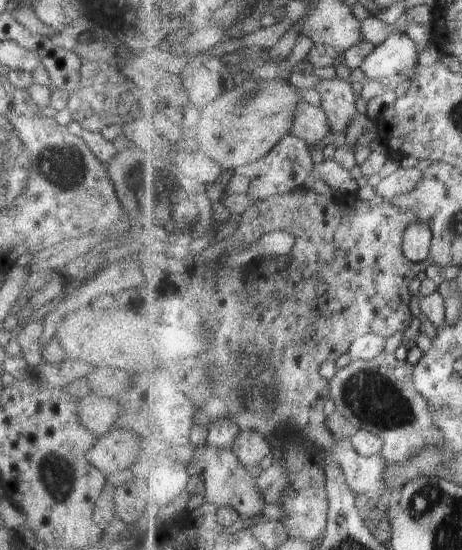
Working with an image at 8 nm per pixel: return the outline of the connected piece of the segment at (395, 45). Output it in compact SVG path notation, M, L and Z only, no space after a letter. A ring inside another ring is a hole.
M407 33L391 34L388 39L374 48L374 52L362 63L362 70L375 80L401 77L419 64L417 44Z

